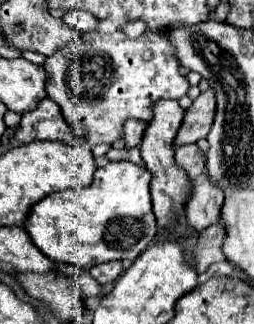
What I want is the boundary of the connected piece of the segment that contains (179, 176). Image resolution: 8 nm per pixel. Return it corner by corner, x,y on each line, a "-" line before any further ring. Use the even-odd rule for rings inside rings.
155,101
155,113
151,121
147,121
147,129
141,139
141,157
145,167
151,173
151,197
153,197
153,213
157,217
159,225
169,225
175,221
175,213
183,209
187,197
189,197
189,179
185,171
175,163
173,159
173,139
175,133
183,121
183,109
177,101

